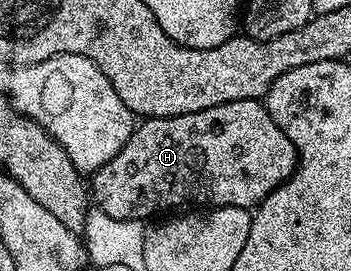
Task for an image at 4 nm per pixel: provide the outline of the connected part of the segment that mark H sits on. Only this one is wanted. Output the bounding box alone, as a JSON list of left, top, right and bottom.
[91,98,298,220]

